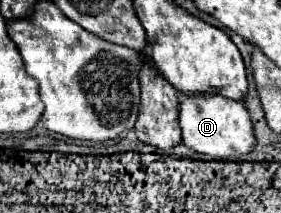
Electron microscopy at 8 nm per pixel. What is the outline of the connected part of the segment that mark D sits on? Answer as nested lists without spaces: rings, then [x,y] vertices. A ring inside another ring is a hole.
[[[182,96],[180,128],[182,128],[182,142],[188,148],[200,154],[216,156],[216,160],[248,154],[256,146],[254,128],[244,104],[222,96]]]

